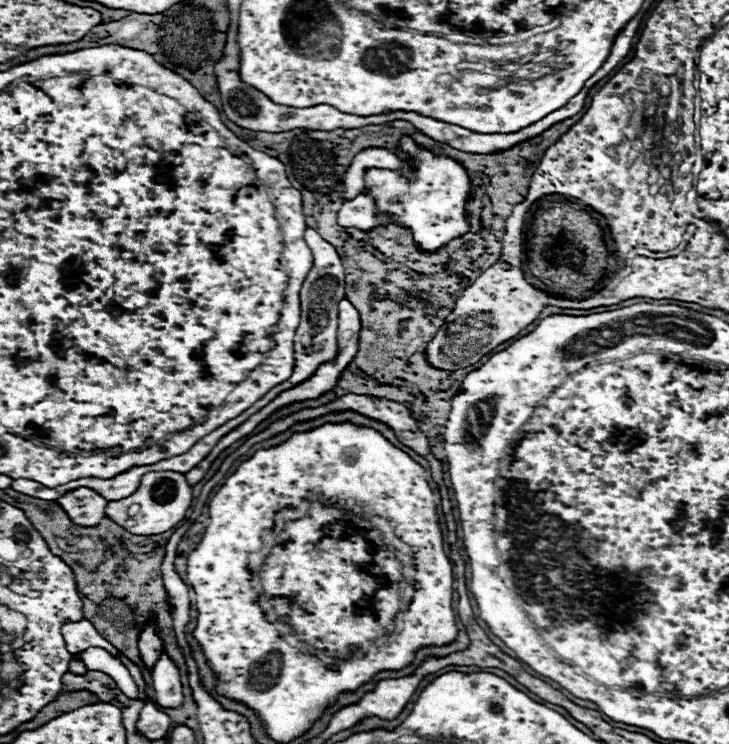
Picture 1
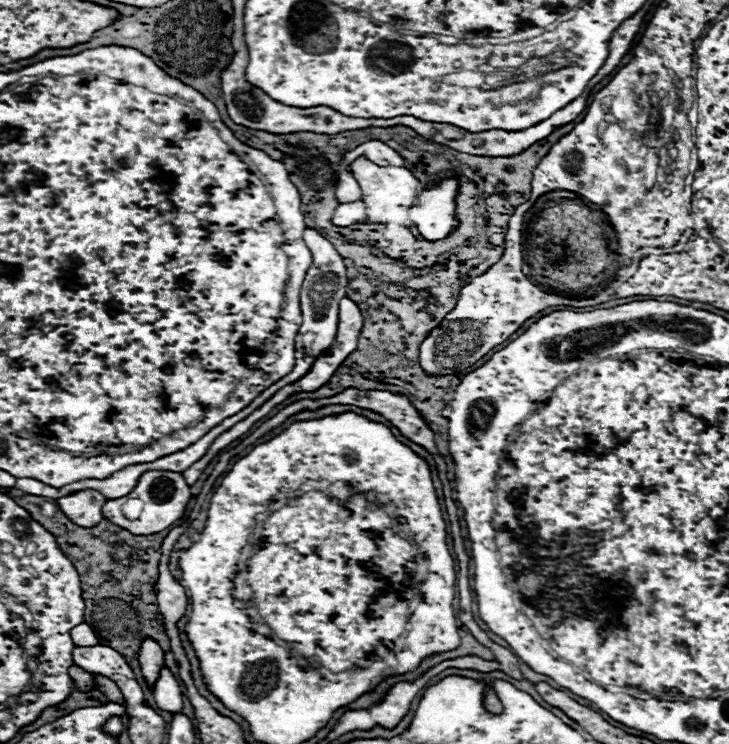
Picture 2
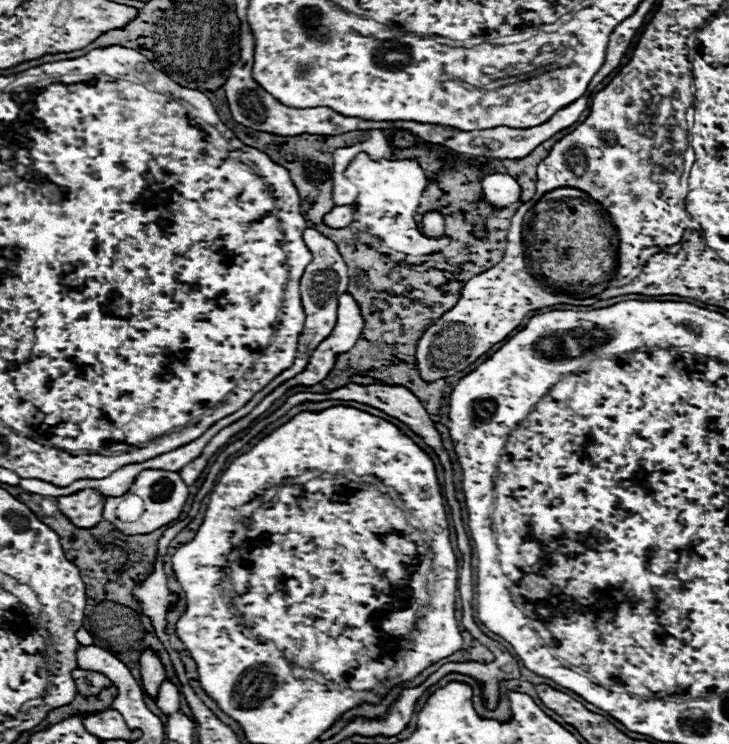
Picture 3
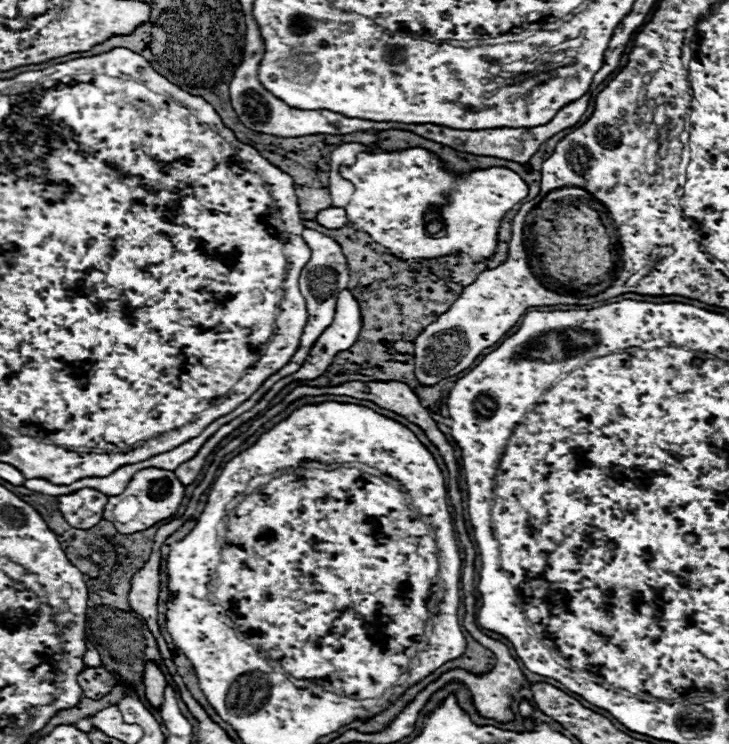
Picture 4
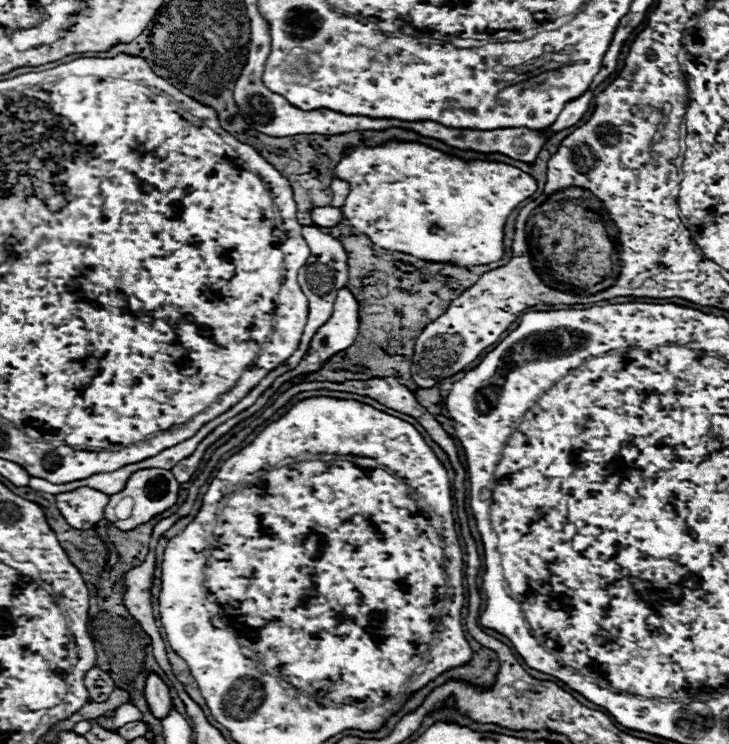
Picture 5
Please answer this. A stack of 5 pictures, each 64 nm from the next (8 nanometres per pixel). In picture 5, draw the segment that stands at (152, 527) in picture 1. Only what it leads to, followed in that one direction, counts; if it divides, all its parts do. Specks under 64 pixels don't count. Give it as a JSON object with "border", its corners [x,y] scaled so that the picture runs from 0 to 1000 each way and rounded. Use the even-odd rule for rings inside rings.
{"border":[[[200,629],[198,634],[184,634],[178,642],[176,642],[176,651],[170,653],[170,659],[165,664],[156,664],[151,667],[151,675],[145,680],[145,688],[143,688],[143,696],[145,699],[154,699],[154,704],[159,704],[159,710],[165,712],[176,712],[176,710],[187,710],[203,699],[209,699],[211,694],[222,691],[225,685],[230,685],[233,680],[241,677],[244,672],[244,661],[247,661],[247,651],[241,648],[241,642],[236,640],[233,632],[222,632],[222,629]],[[167,669],[181,669],[184,672],[184,683],[181,683],[181,691],[176,699],[162,699],[159,691],[156,691],[156,680],[162,677],[162,672]]]}

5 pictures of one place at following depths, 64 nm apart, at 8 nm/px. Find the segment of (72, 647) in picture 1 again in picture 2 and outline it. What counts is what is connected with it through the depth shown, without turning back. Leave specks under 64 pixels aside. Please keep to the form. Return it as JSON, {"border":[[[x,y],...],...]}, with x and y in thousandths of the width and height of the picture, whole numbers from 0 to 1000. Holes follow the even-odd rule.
{"border":[[[107,839],[104,844],[96,847],[99,852],[99,863],[104,868],[110,866],[134,866],[134,858],[129,855],[129,847],[121,847],[121,839]]]}

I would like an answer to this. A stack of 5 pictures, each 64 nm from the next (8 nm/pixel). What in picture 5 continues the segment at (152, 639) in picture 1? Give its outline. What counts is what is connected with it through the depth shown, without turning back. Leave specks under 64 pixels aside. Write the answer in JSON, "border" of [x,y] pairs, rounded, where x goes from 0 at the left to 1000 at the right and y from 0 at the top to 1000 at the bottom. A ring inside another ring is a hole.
{"border":[[[206,906],[200,914],[200,946],[206,952],[206,957],[211,960],[211,965],[222,968],[230,962],[230,957],[236,954],[236,938],[233,938],[233,927],[230,922],[214,909]]]}

